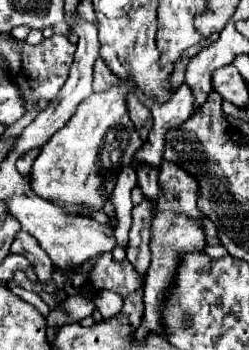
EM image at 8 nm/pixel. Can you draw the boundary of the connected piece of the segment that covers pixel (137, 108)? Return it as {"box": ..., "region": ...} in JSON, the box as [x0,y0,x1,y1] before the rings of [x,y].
{"box":[128,93,154,141],"region":[[[130,93],[128,95],[128,111],[130,111],[130,119],[136,125],[136,131],[140,133],[142,141],[146,141],[148,133],[150,133],[150,125],[154,125],[152,117],[150,117],[150,109],[144,107],[142,103],[138,103],[138,99]]]}

